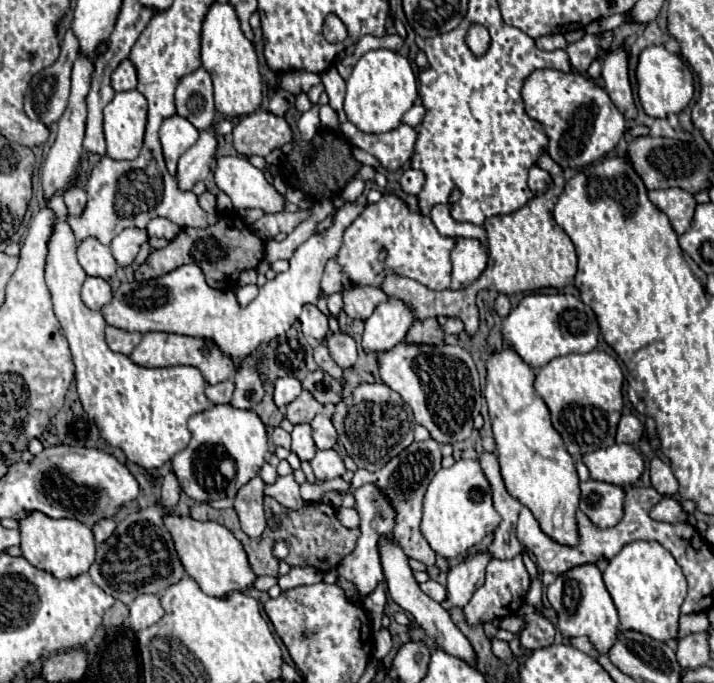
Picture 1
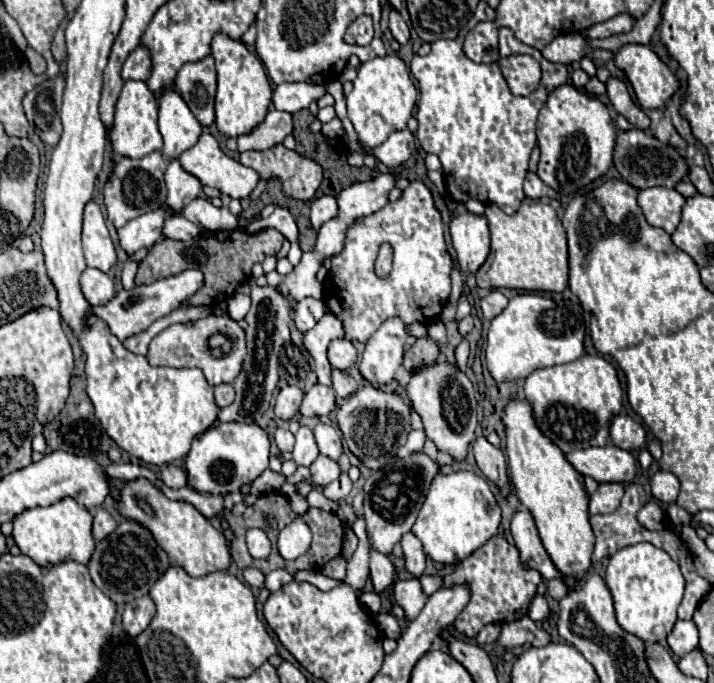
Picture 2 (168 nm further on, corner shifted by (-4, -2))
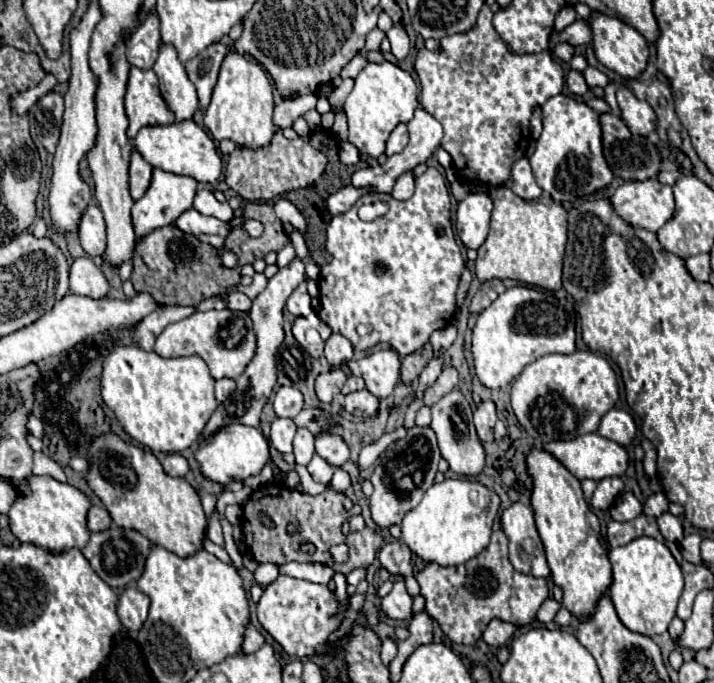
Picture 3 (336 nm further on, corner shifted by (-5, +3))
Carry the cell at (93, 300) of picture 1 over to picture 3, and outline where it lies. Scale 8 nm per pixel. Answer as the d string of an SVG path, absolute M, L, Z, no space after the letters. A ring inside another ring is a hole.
M90 257L74 259L70 267L70 291L92 299L102 299L108 293L108 281Z

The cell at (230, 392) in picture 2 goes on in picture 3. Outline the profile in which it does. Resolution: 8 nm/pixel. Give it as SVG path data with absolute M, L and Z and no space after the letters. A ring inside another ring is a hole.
M218 379L216 381L216 399L222 403L234 389L236 389L236 383L232 379Z

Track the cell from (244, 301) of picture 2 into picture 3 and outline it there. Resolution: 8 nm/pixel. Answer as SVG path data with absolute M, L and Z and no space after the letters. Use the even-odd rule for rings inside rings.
M234 291L226 297L226 307L232 311L250 311L250 305L252 305L252 301L240 291Z

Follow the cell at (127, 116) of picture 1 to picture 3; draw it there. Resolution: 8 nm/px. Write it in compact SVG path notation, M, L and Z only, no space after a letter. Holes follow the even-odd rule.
M138 67L130 69L128 89L126 89L126 115L130 121L128 137L134 139L140 127L146 125L168 125L174 121L174 113L162 99L158 77L152 69L142 71Z

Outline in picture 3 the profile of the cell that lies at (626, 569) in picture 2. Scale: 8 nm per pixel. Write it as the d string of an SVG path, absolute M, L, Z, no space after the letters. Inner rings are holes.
M640 537L630 541L628 545L612 549L610 563L614 571L610 599L616 607L620 621L630 631L648 637L668 631L668 625L676 615L676 605L684 589L682 571L672 559L670 549L652 537Z

